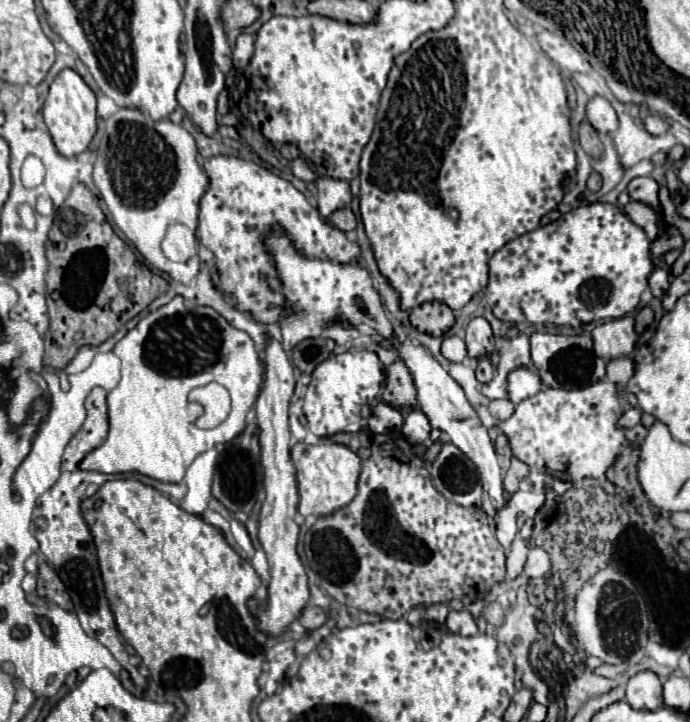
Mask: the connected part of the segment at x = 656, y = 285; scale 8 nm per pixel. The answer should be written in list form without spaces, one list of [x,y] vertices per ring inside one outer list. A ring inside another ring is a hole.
[[[655,267],[649,277],[649,286],[653,296],[662,297],[670,286],[670,274],[666,269]]]

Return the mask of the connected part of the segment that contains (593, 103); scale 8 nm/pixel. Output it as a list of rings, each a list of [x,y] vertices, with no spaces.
[[[592,97],[586,105],[586,117],[598,133],[612,133],[618,127],[618,115],[606,97]]]

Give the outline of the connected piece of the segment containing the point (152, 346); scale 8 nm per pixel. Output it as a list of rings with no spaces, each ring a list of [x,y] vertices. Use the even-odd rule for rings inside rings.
[[[176,295],[168,305],[148,313],[140,323],[130,329],[114,347],[114,353],[122,361],[122,379],[108,393],[108,415],[110,431],[106,441],[90,451],[80,463],[86,471],[98,473],[142,473],[158,481],[180,483],[188,465],[204,451],[212,449],[216,443],[230,443],[246,429],[246,413],[254,407],[262,383],[264,383],[264,359],[254,347],[254,341],[244,331],[230,327],[230,323],[210,307],[186,309],[180,295]],[[208,383],[220,383],[228,389],[232,397],[232,411],[224,423],[214,429],[200,429],[194,421],[200,417],[200,407],[188,399],[188,393],[196,387]]]

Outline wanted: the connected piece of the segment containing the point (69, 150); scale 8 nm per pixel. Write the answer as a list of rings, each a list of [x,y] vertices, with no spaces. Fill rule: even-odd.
[[[62,69],[58,73],[54,83],[50,85],[42,113],[44,113],[44,123],[54,139],[54,145],[64,157],[74,157],[88,149],[96,133],[96,121],[98,121],[96,95],[74,69]]]

